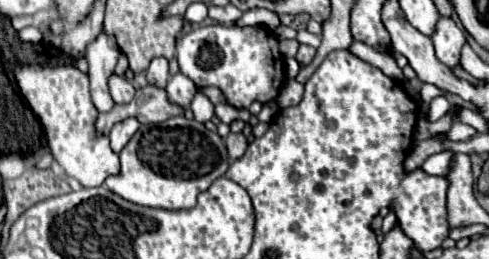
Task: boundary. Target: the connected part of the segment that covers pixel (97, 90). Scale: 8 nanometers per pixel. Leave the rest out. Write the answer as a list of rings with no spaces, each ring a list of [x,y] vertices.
[[[100,33],[90,47],[86,47],[86,61],[88,61],[88,75],[90,75],[90,91],[92,101],[100,113],[106,113],[114,107],[114,99],[108,91],[108,77],[116,67],[116,59],[120,49],[116,45],[114,35]]]

